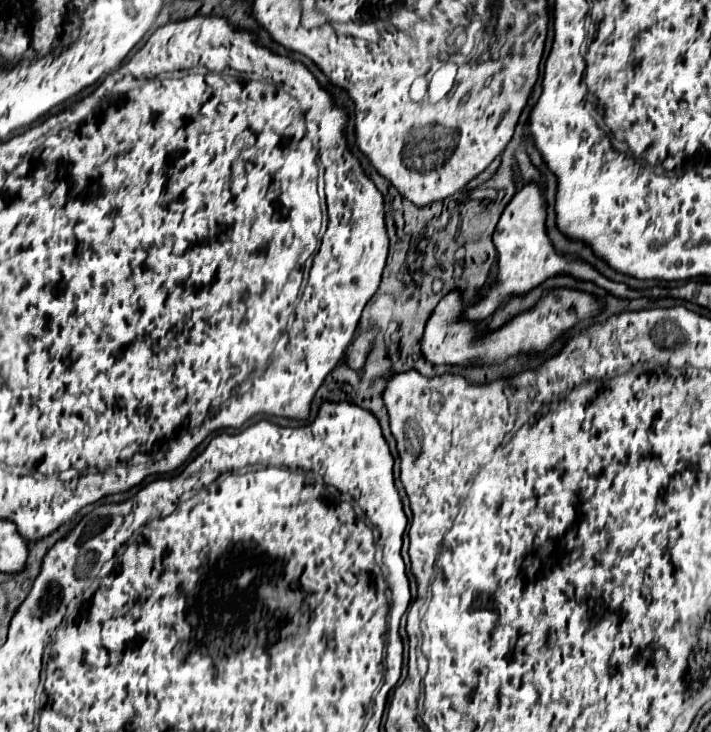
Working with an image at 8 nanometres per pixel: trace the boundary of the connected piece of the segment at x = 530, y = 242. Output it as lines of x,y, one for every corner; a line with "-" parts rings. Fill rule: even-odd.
528,183
512,197
512,201
506,205
506,209
498,221
498,227
494,231
494,245
498,249
498,275
496,275
494,283
490,285
490,289
466,309
468,321
474,321
474,323
486,321
498,307
508,303
510,297
516,297
516,295
524,297
528,291
532,291
534,287
538,287
540,283
544,283
546,279
556,277
556,275
570,275
578,281
592,281
614,297
622,297
622,299
640,297
640,291
632,291
624,283
608,281
596,269
592,269
588,263
578,261
578,259
568,259
568,257
554,253
554,247
548,239
544,221
546,221
546,205
542,199
542,191
538,185

